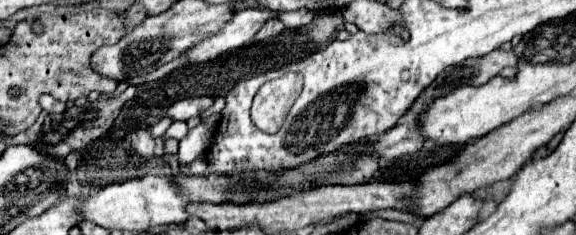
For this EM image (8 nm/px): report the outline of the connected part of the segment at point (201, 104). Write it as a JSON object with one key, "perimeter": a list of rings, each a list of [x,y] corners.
{"perimeter":[[[197,96],[197,98],[183,98],[171,104],[165,112],[171,120],[189,120],[193,116],[201,116],[213,104],[211,96]]]}

